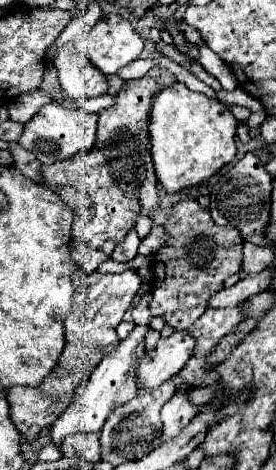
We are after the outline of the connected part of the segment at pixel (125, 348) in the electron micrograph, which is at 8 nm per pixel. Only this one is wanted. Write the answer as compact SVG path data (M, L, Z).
M137 325L127 339L119 343L119 349L115 349L111 355L103 357L103 361L97 365L93 375L75 391L73 403L59 415L59 419L49 427L51 443L55 447L61 447L63 439L71 433L99 433L103 429L105 419L111 411L115 411L119 405L127 403L135 395L135 381L131 381L131 367L135 367L135 359L139 357L139 351L143 351L147 325Z

